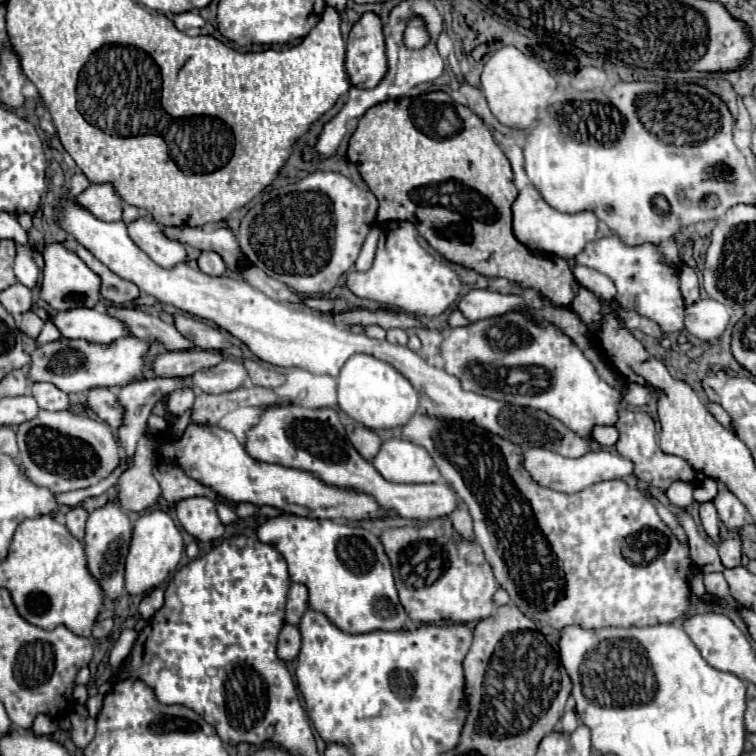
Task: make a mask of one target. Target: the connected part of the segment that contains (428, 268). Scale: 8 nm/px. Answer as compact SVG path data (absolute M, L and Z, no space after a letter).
M408 221L387 222L381 226L379 248L373 266L359 274L349 272L347 288L359 298L387 304L417 316L443 314L461 292L461 278L449 266L435 260L418 242L418 230Z

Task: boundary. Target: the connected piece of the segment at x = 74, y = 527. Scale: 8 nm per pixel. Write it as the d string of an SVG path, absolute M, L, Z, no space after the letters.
M75 506L75 508L71 508L71 510L67 512L65 518L67 518L67 528L69 528L69 532L71 532L75 538L83 540L83 538L85 538L87 512L85 512L81 506Z

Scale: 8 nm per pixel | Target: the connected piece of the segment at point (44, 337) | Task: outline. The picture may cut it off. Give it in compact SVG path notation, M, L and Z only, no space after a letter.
M45 322L43 332L37 336L37 344L41 346L41 344L47 344L47 342L53 342L53 340L59 340L59 338L61 338L59 330L51 322Z

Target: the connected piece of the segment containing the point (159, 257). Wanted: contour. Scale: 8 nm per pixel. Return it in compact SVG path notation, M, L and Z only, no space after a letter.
M137 218L131 224L127 224L129 238L159 266L163 268L173 268L179 262L185 262L185 246L177 240L169 240L163 232L163 226L147 220L147 218Z

